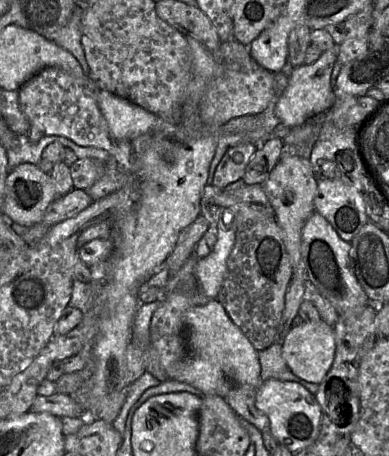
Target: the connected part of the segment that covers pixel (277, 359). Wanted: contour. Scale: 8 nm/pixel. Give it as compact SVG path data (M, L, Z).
M274 343L270 347L259 351L258 358L261 366L261 381L278 379L300 383L312 395L316 395L319 384L307 382L295 375L289 368L283 356L283 343Z

